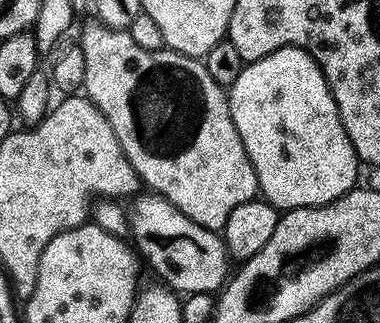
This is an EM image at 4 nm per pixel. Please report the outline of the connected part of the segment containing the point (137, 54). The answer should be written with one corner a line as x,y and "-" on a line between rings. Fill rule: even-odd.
92,20
92,23
81,32
78,45
86,60
83,93
104,113
110,128
114,128
114,136
126,160
149,191
159,194
167,202
172,202
190,220
213,232
223,227
234,208
257,197
256,169
252,167
246,148
236,131
236,125
228,107
225,87
218,85
213,78
206,78
208,68
201,59
178,54
171,48
143,50
131,38
128,30
112,30
99,20
-
152,62
154,62
154,68
166,66
166,62
184,66
186,70
202,78
202,86
204,86
206,118
202,124
202,134
194,142
194,146
186,154
182,154
176,162
158,160
142,152
142,146
136,142
132,132
134,126
132,126
128,96
136,78

